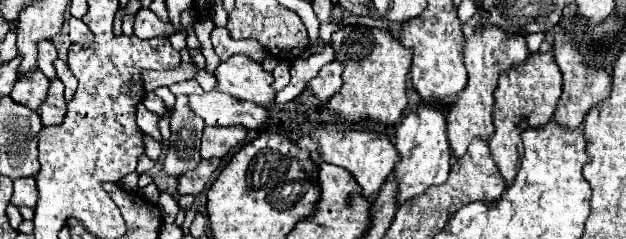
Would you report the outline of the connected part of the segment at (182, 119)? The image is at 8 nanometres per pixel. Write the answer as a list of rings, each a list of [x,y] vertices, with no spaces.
[[[176,97],[176,105],[170,117],[172,137],[164,159],[164,169],[168,175],[184,175],[200,163],[200,137],[204,121],[192,113],[188,107],[188,97]]]

